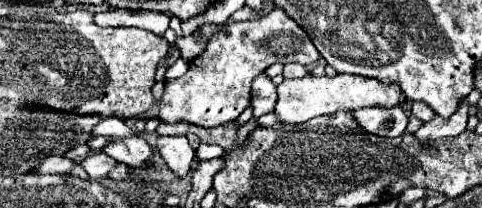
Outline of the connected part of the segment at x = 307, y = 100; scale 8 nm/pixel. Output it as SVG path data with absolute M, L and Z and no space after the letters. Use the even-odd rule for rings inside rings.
M337 74L333 78L323 76L305 76L299 80L283 80L277 86L277 104L275 104L275 114L279 122L307 122L309 118L321 116L321 114L335 114L339 110L359 110L365 106L395 106L399 104L401 88L397 82L393 84L383 84L375 78L365 78L365 76L353 76L353 74Z

